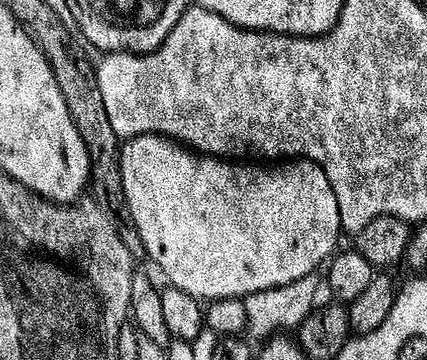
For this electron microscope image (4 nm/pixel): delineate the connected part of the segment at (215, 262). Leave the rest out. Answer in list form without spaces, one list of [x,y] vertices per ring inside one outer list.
[[[138,136],[135,140],[127,141],[122,148],[124,154],[124,189],[126,202],[136,223],[138,234],[142,234],[142,242],[147,259],[152,259],[162,271],[168,275],[167,283],[178,290],[186,290],[201,302],[213,302],[222,299],[241,299],[260,291],[286,286],[288,283],[297,282],[307,275],[317,274],[337,255],[341,247],[340,236],[340,211],[338,198],[334,194],[334,186],[330,178],[318,167],[313,160],[292,158],[287,162],[233,162],[227,158],[203,155],[166,136]]]

